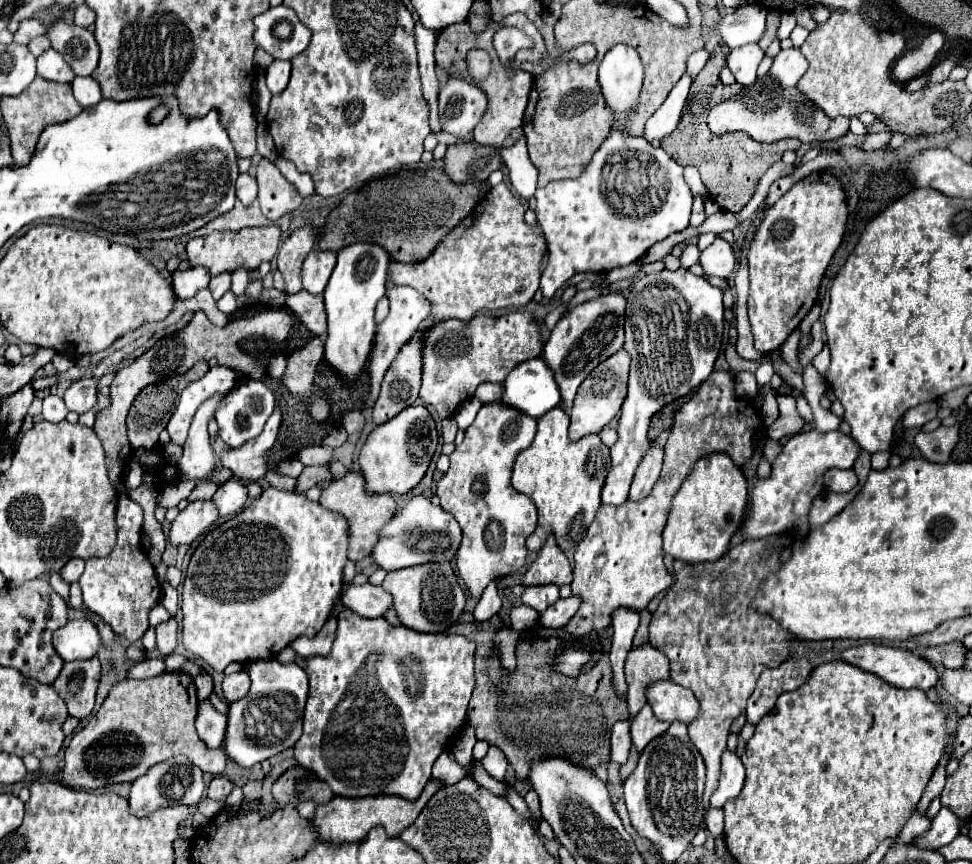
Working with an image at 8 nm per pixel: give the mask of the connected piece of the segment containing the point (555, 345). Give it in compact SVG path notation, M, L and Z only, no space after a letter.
M609 293L573 307L553 327L551 337L543 347L543 361L555 375L555 381L561 391L561 407L565 411L571 409L575 393L583 379L601 361L605 361L623 347L623 309L625 297L621 293Z

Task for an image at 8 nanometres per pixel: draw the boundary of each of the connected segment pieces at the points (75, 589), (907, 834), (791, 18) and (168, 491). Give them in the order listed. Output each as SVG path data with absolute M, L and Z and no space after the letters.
M74 582L70 585L70 607L78 610L83 608L83 599L81 597L81 588L78 582Z
M915 811L913 815L914 816L911 816L903 827L900 835L896 838L891 847L908 845L913 837L921 835L929 829L931 821L927 817L919 816L920 814L917 811Z
M785 13L785 15L783 15L783 19L781 19L781 25L779 25L777 37L779 37L779 39L787 39L787 37L789 37L789 33L793 31L793 27L795 27L795 25L797 25L795 15L793 15L793 13Z
M199 479L193 481L177 481L173 485L161 487L157 493L157 505L161 507L177 507L177 503L181 499L187 499L189 493L193 491L193 487L199 483Z

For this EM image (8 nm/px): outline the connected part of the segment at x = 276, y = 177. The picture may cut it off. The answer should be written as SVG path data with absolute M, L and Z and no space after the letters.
M261 159L261 163L257 165L257 183L261 211L271 221L277 221L283 215L293 213L303 201L295 187L273 165L273 161Z

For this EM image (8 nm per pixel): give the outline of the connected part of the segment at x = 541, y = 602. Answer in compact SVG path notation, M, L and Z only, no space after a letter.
M539 585L539 587L525 587L521 601L523 605L533 607L535 611L543 611L549 605L553 605L559 599L559 587L557 585Z

